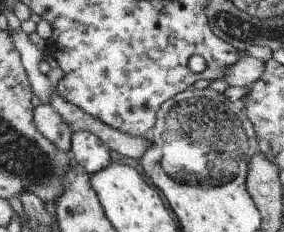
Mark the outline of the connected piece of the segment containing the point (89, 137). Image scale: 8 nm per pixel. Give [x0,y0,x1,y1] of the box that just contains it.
[71,130,112,175]

